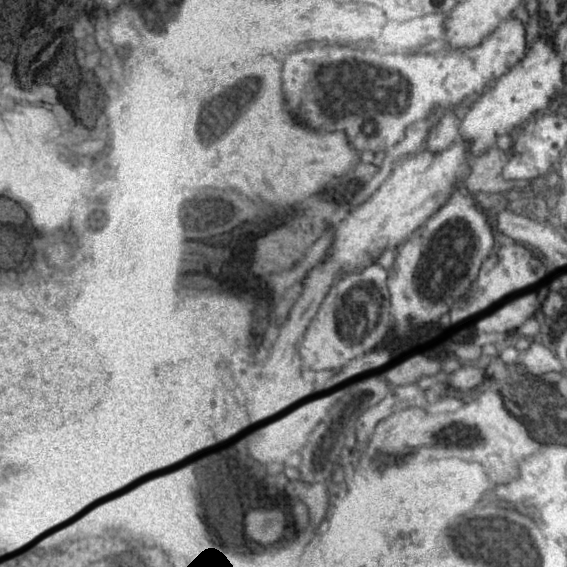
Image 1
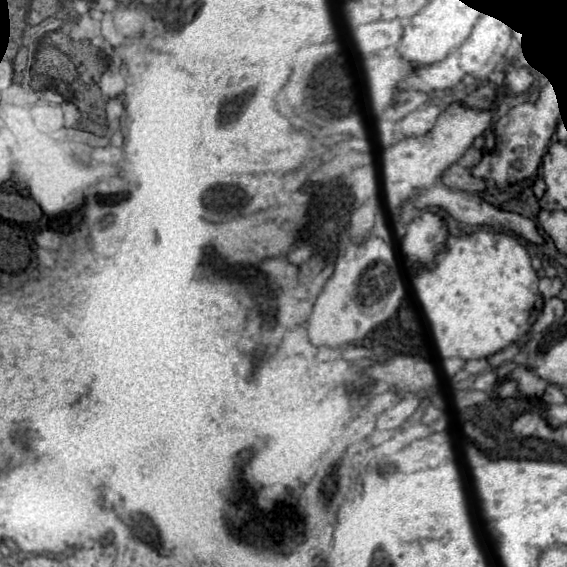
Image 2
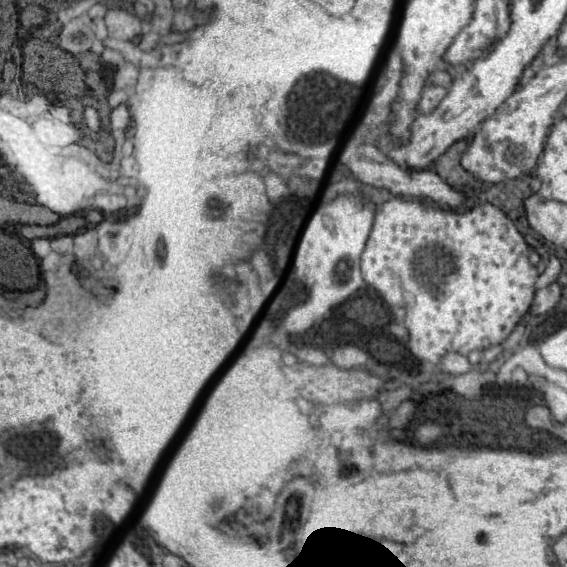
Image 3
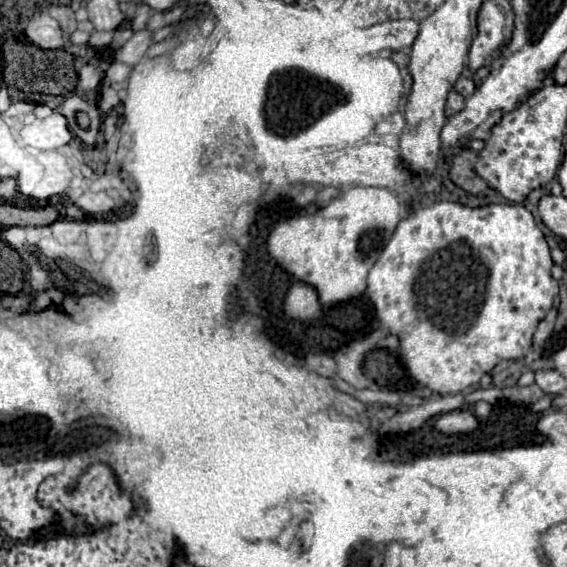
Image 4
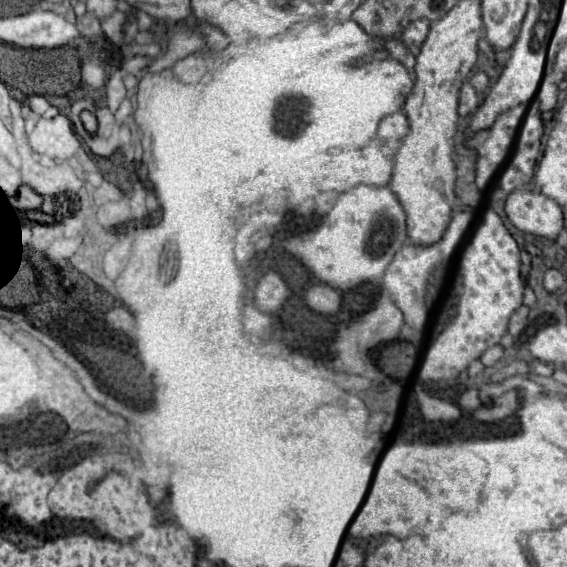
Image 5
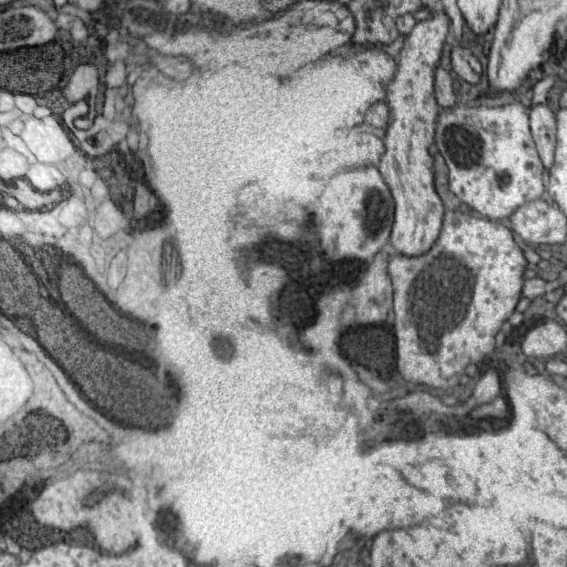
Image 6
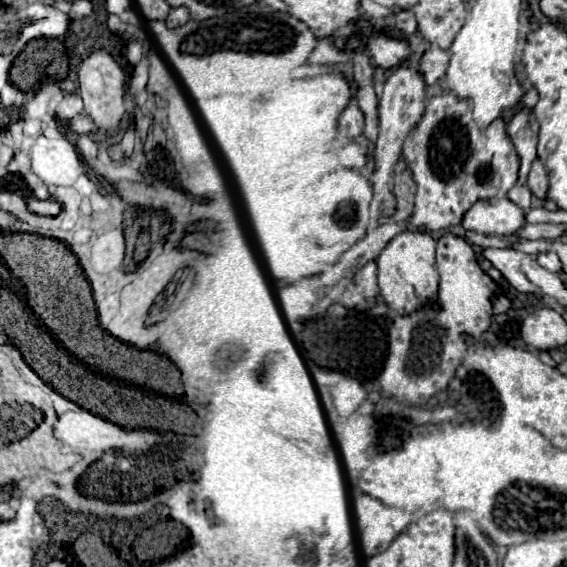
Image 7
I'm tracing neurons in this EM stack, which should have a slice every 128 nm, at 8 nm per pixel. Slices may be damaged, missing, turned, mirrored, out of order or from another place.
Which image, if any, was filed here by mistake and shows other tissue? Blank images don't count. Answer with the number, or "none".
none

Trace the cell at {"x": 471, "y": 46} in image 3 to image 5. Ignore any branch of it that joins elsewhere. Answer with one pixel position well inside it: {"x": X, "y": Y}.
{"x": 504, "y": 1}

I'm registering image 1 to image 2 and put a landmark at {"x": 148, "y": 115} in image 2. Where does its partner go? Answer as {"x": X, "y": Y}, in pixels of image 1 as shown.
{"x": 140, "y": 123}

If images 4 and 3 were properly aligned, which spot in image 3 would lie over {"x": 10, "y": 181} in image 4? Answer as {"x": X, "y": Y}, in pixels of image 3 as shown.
{"x": 28, "y": 188}

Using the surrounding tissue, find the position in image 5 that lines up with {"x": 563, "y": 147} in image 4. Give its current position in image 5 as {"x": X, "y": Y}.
{"x": 546, "y": 144}

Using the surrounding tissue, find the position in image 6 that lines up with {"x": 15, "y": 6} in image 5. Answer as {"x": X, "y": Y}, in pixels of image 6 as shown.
{"x": 3, "y": 3}

